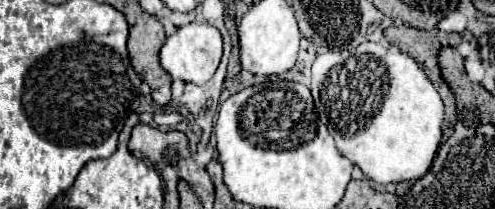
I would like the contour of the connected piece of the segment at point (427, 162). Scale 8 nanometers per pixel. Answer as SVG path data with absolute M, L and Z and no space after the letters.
M366 41L352 51L322 53L312 63L312 83L310 91L320 119L326 123L330 135L336 141L338 151L362 169L362 173L376 183L400 183L420 179L432 165L432 159L442 141L442 119L444 105L442 99L426 77L422 67L398 47L388 49Z

